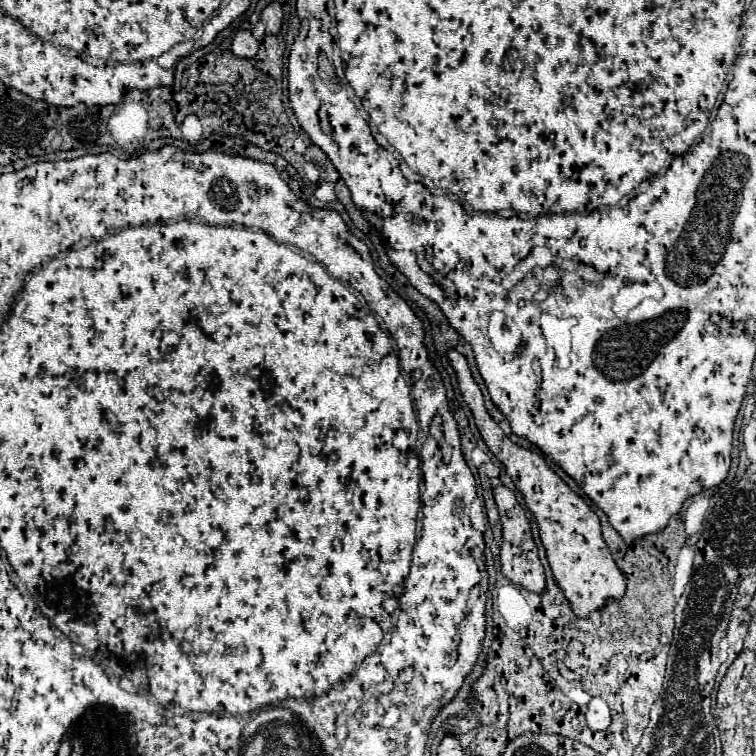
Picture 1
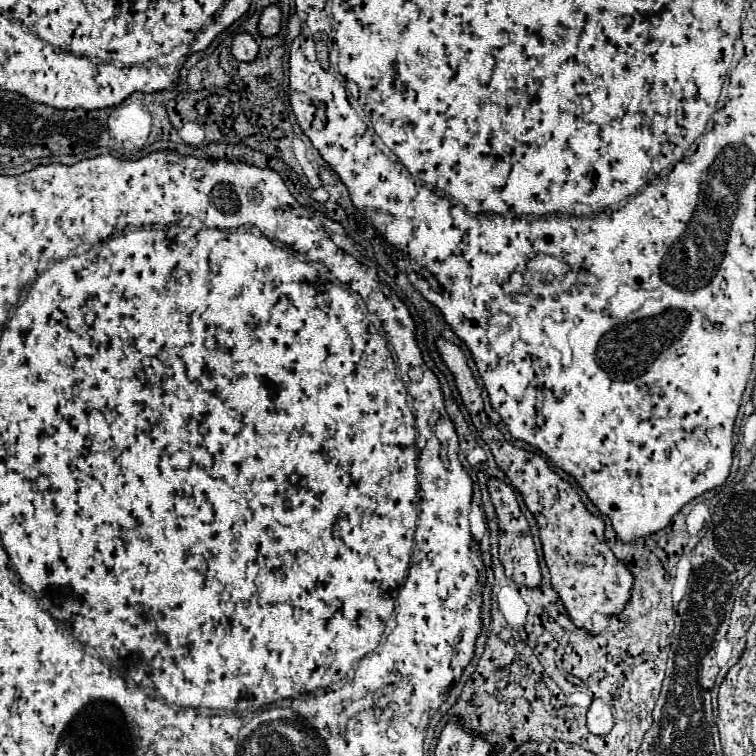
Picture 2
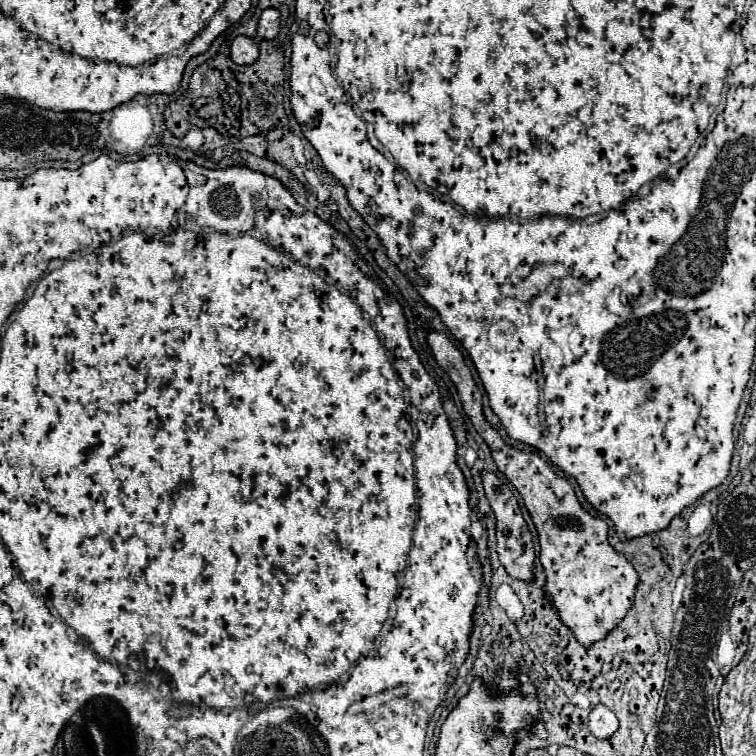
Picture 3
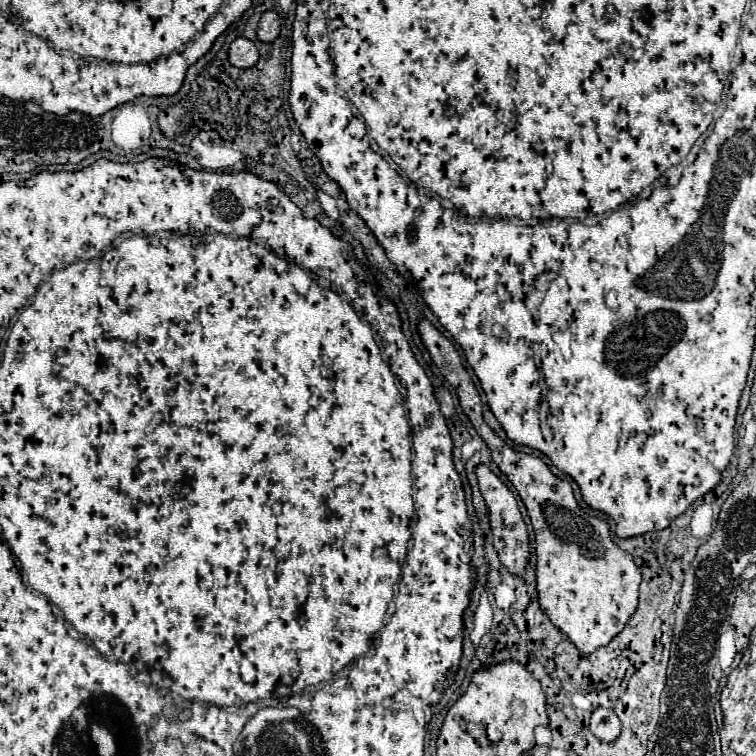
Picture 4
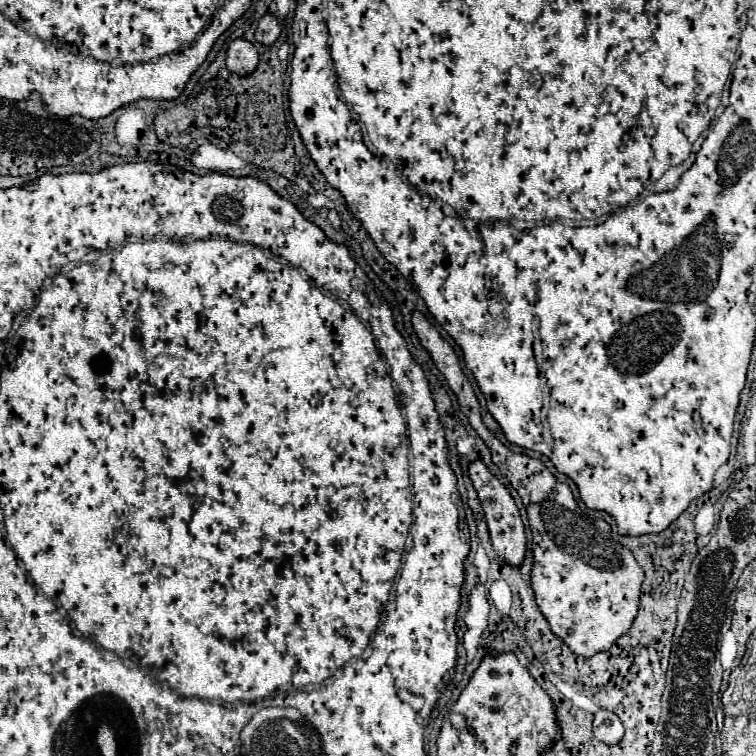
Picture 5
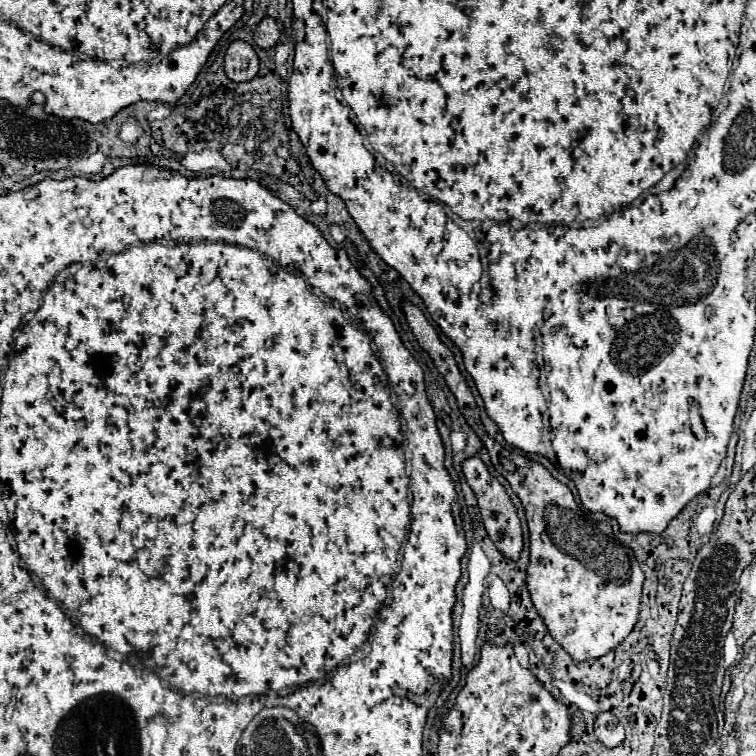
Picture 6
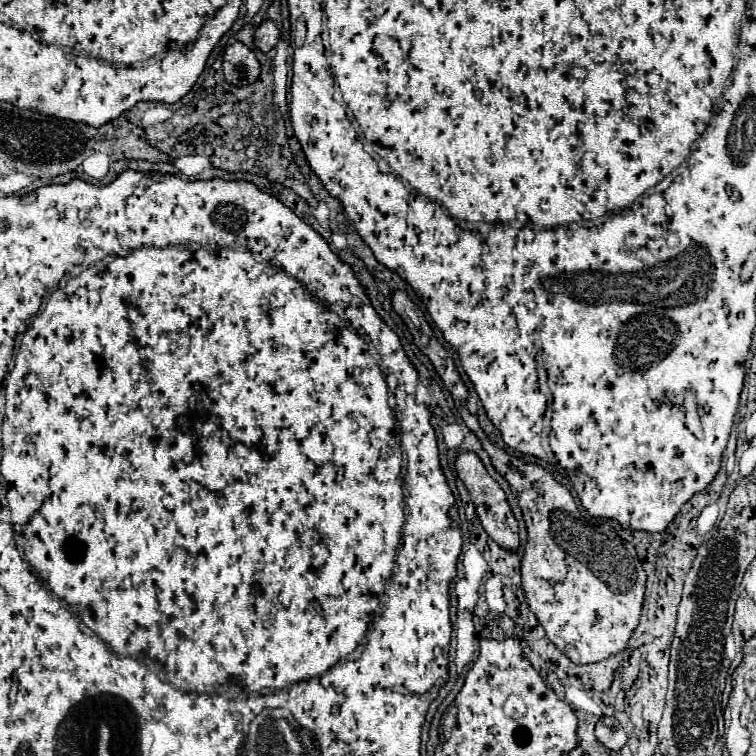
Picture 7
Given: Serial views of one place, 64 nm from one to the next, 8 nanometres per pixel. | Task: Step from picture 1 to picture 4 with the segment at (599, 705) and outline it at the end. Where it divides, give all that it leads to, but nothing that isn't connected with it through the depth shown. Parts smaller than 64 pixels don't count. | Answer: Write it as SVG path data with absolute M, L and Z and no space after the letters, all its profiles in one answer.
M600 706L600 708L596 708L596 710L592 712L590 732L592 732L596 738L600 738L600 740L604 740L604 742L612 742L612 740L618 738L620 728L622 728L622 724L620 724L618 716L616 716L612 710Z

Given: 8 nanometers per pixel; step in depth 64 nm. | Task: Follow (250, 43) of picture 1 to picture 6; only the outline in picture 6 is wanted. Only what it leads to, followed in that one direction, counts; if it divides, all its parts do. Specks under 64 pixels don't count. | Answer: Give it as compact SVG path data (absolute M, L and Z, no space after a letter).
M234 40L224 58L224 70L234 82L248 82L258 74L258 56L248 42Z

